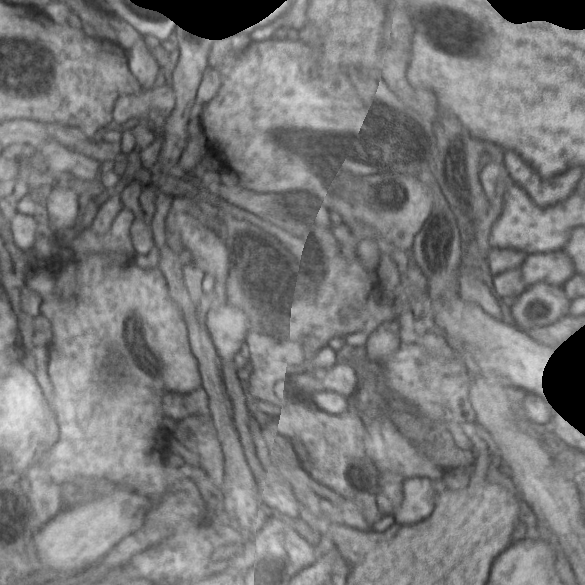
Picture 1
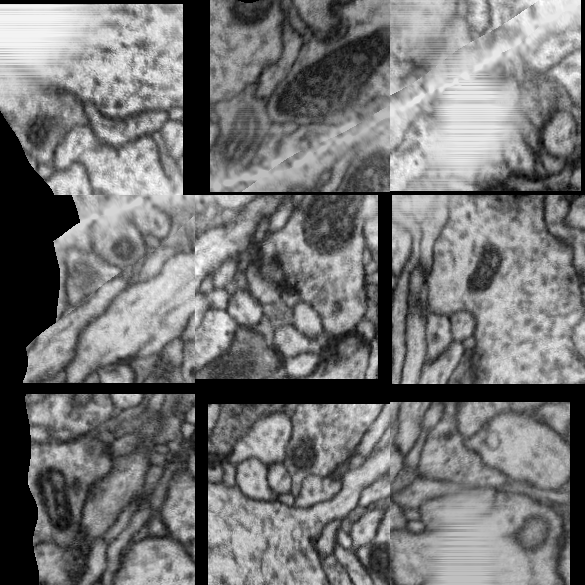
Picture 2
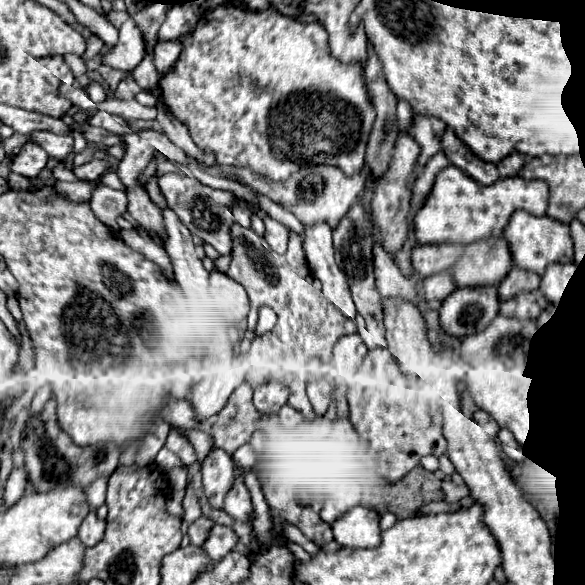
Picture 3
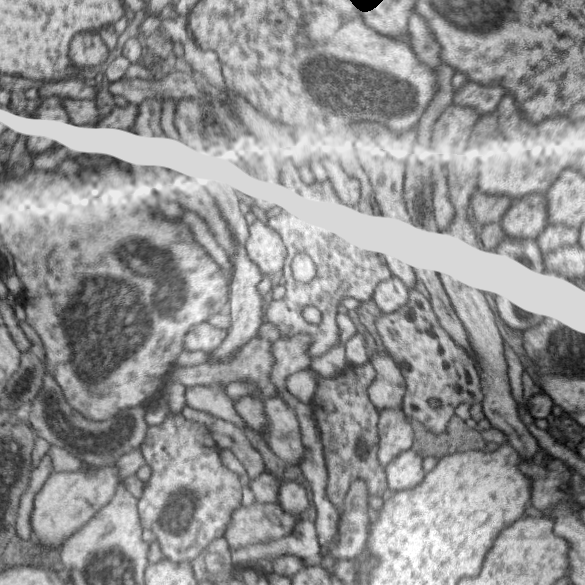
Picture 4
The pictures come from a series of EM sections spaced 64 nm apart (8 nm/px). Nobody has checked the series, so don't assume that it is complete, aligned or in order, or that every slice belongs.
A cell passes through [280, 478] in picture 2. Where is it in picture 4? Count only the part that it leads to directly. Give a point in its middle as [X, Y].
[396, 435]

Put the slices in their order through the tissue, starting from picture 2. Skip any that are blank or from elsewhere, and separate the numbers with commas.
2, 1, 3, 4

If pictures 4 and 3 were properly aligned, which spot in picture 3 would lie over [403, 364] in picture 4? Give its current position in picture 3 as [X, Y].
[359, 418]

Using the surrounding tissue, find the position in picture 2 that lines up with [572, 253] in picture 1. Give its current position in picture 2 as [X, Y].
[89, 194]

